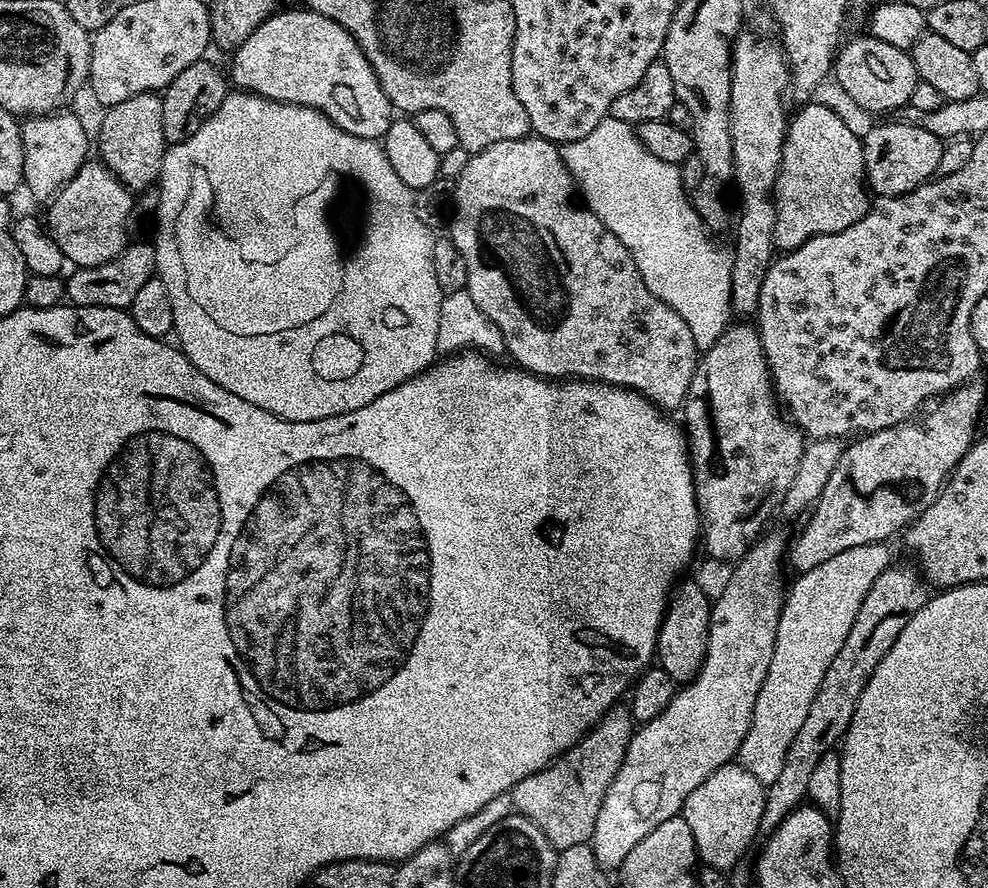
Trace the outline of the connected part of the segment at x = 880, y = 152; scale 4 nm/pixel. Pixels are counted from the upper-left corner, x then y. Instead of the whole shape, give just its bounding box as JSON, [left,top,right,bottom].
[862,123,945,196]

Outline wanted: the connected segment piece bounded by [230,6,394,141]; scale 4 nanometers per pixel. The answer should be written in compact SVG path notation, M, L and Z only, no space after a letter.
M307 6L292 8L289 12L277 10L264 19L258 30L254 30L254 34L250 34L250 38L246 38L231 56L230 80L237 89L283 104L305 104L307 108L317 108L330 118L330 122L358 138L379 141L386 130L390 130L394 119L390 98L386 98L358 42L335 18L326 18L326 14L318 14Z

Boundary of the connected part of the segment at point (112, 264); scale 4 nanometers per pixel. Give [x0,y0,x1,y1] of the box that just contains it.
[66,242,156,310]

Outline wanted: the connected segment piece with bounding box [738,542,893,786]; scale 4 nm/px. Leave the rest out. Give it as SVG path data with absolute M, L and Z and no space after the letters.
M881 542L842 550L842 554L826 558L826 562L814 566L814 570L799 573L793 584L791 581L778 618L774 658L770 662L770 670L766 670L766 682L762 682L762 690L758 690L756 695L750 730L746 730L746 738L742 738L738 753L738 763L754 774L761 784L767 786L778 779L782 762L786 762L786 750L790 750L790 742L794 742L798 730L802 730L802 722L806 722L806 714L810 714L810 702L814 702L814 694L818 694L818 686L822 686L822 678L830 662L834 662L834 654L838 654L838 650L842 650L842 642L846 642L846 634L850 634L850 626L854 626L858 606L862 606L862 598L866 598L866 590L870 590L870 586L874 586L874 578L893 563L888 547L887 543Z

